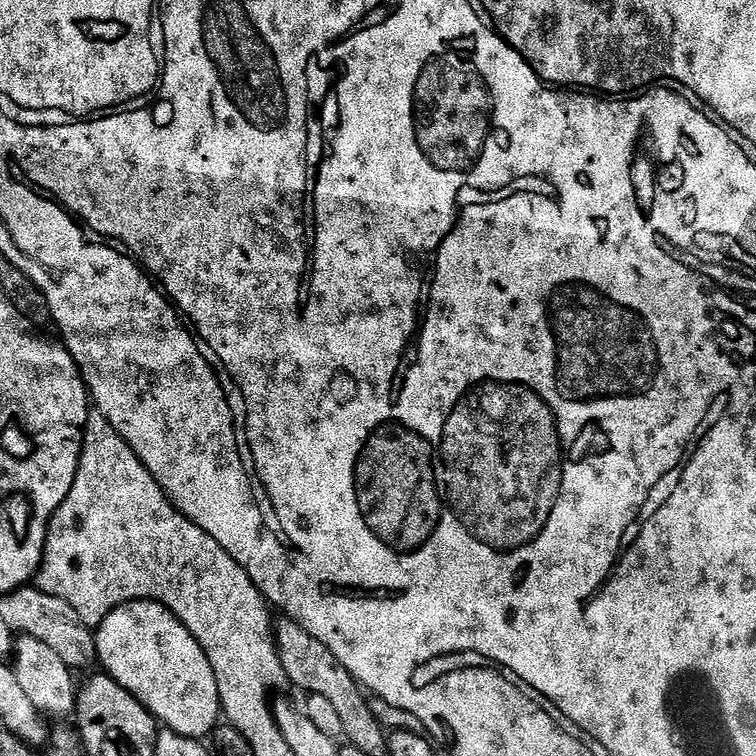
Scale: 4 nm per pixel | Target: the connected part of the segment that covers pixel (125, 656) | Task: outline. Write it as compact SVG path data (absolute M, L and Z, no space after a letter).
M131 600L129 604L118 606L102 621L99 628L95 629L94 639L96 641L96 660L98 664L104 667L101 669L107 675L111 676L114 682L121 684L147 712L152 713L167 731L176 732L180 736L189 736L191 740L198 741L203 741L205 738L211 737L212 733L216 731L222 720L222 709L220 706L220 695L218 694L218 682L214 678L214 670L210 666L210 662L206 658L202 646L198 646L198 642L190 634L190 630L186 630L186 626L169 608L153 600Z

